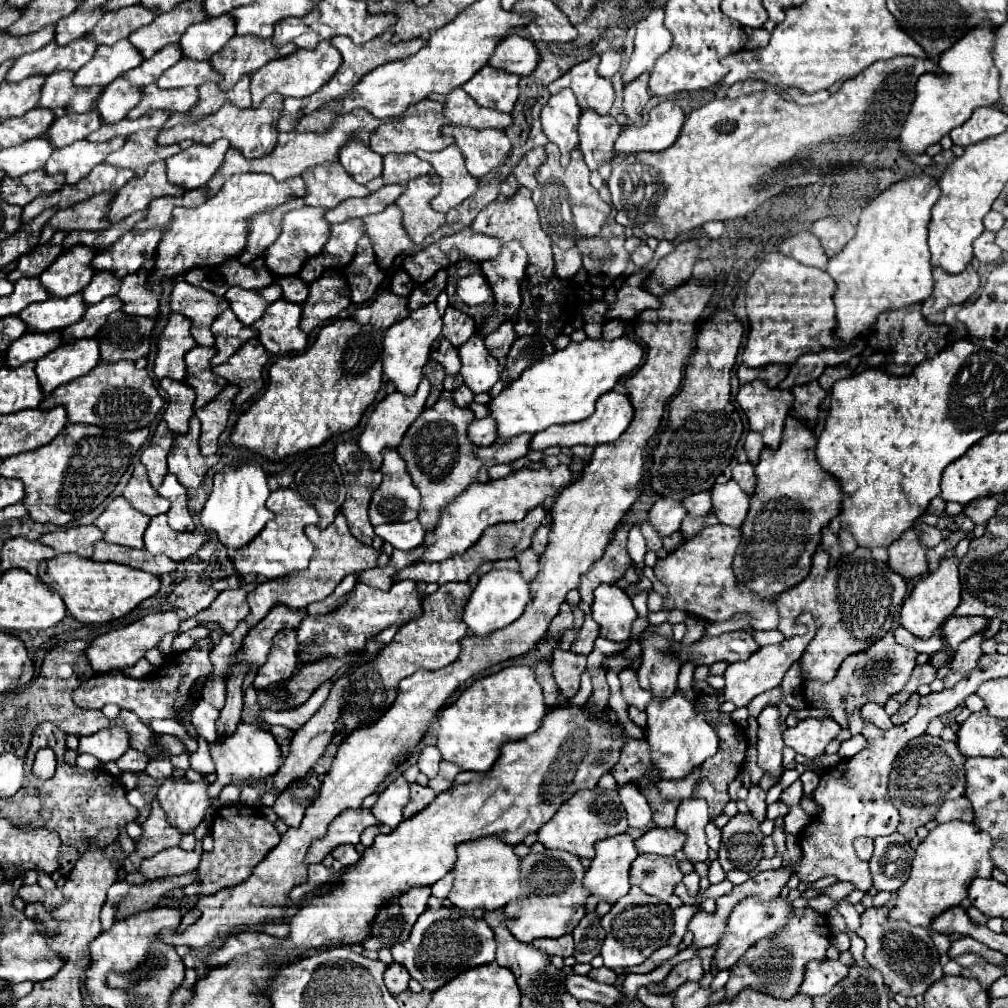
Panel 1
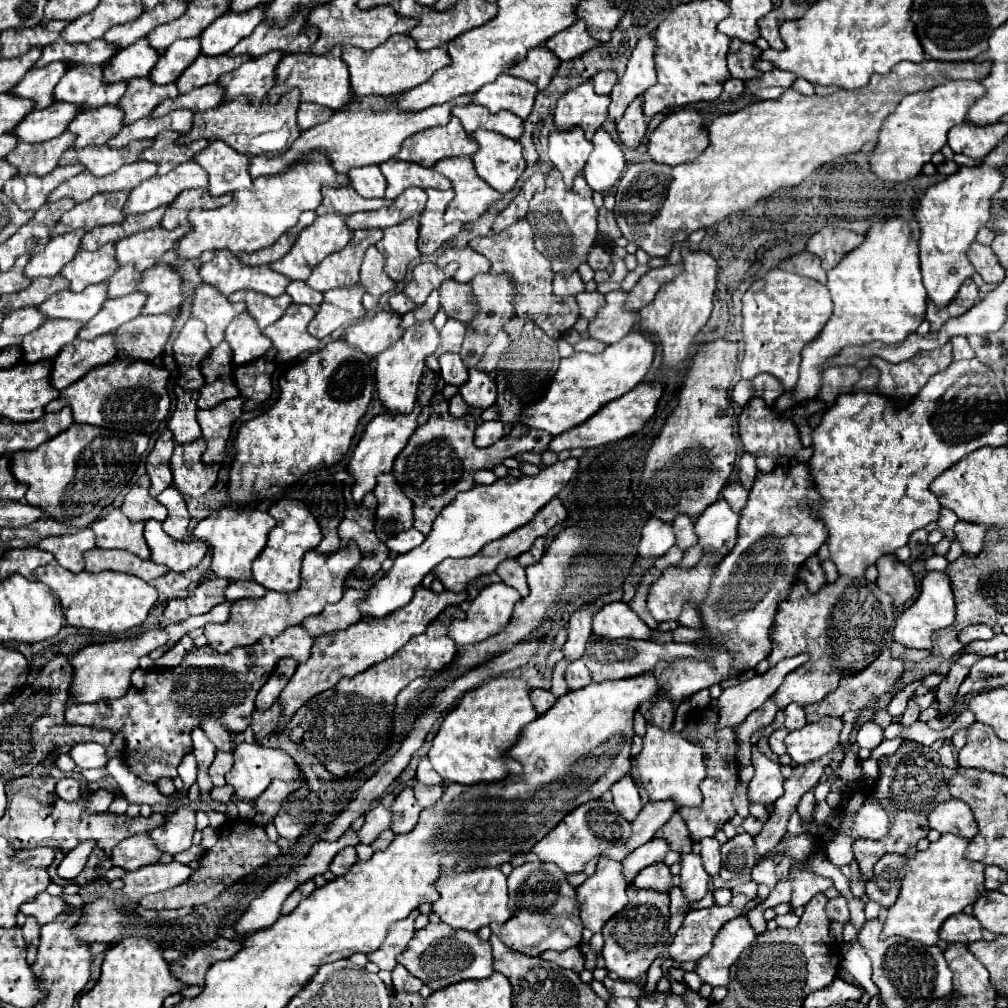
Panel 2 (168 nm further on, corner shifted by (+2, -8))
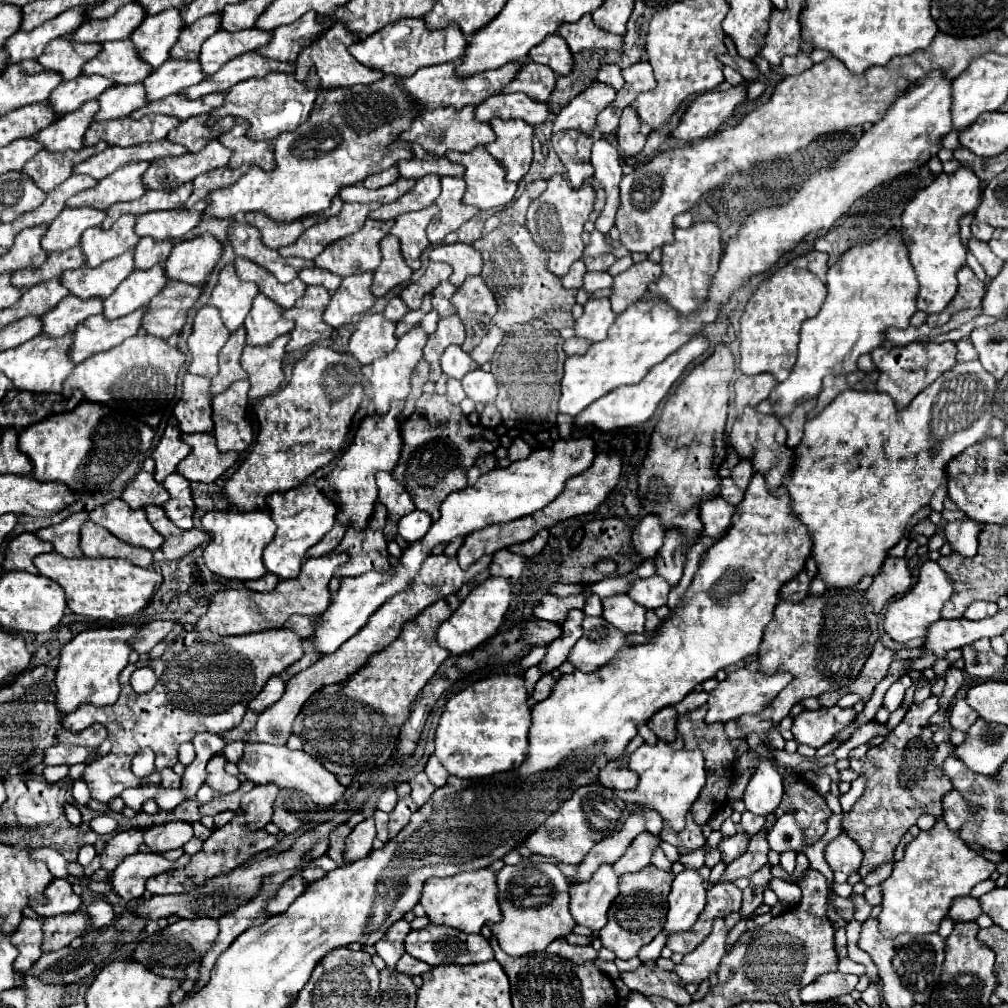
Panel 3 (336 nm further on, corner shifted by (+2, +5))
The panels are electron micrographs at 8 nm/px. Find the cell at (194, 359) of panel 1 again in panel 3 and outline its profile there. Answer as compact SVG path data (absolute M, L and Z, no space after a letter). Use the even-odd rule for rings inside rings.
M238 328L230 334L228 342L220 350L220 372L212 378L212 394L222 394L230 388L232 382L248 378L244 368L240 366L240 356L246 346L246 330Z

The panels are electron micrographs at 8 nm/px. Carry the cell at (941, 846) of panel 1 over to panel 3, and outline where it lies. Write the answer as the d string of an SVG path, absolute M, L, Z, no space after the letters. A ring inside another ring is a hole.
M940 818L932 830L920 832L910 844L906 844L904 858L894 864L892 876L882 882L882 912L878 916L880 932L884 938L938 932L938 926L948 914L952 900L956 896L970 894L970 890L978 882L988 880L994 870L994 862L970 850L958 832L952 832Z

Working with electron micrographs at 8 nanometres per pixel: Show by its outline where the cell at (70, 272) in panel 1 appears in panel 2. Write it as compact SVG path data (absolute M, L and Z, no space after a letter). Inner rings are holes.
M102 245L98 251L78 251L76 257L60 271L60 277L70 281L70 291L84 291L88 285L106 281L116 269L114 245Z

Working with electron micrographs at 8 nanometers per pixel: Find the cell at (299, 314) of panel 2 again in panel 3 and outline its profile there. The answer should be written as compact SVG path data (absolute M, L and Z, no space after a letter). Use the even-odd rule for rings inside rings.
M308 286L306 294L298 298L298 302L284 312L284 318L292 318L296 322L290 332L290 342L286 346L288 352L310 346L318 340L330 338L336 328L324 322L322 314L330 302L330 292L324 286Z

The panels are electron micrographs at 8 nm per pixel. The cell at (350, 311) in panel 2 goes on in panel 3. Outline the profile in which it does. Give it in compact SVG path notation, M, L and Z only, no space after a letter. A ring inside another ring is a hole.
M362 272L342 280L340 288L332 294L332 300L324 314L330 326L340 328L344 324L350 324L354 316L364 314L374 306L376 298L370 292L372 278L374 278L372 272Z

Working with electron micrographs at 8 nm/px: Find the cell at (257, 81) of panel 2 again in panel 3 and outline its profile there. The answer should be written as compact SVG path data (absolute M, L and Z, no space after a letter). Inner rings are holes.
M306 12L296 22L278 26L274 30L274 38L258 52L266 58L294 62L296 56L300 54L300 50L306 48L310 42L314 42L314 38L318 38L322 34L322 30L324 30L324 26L318 24L316 12Z

